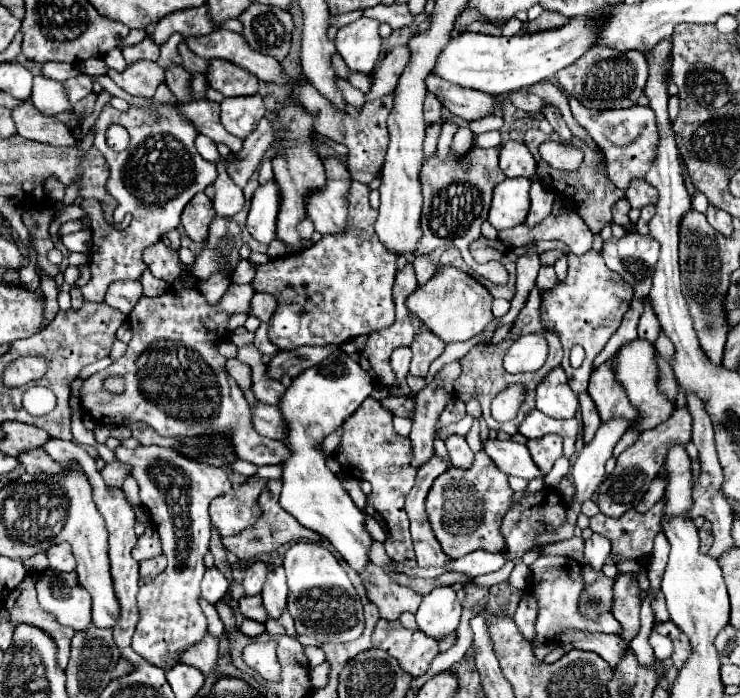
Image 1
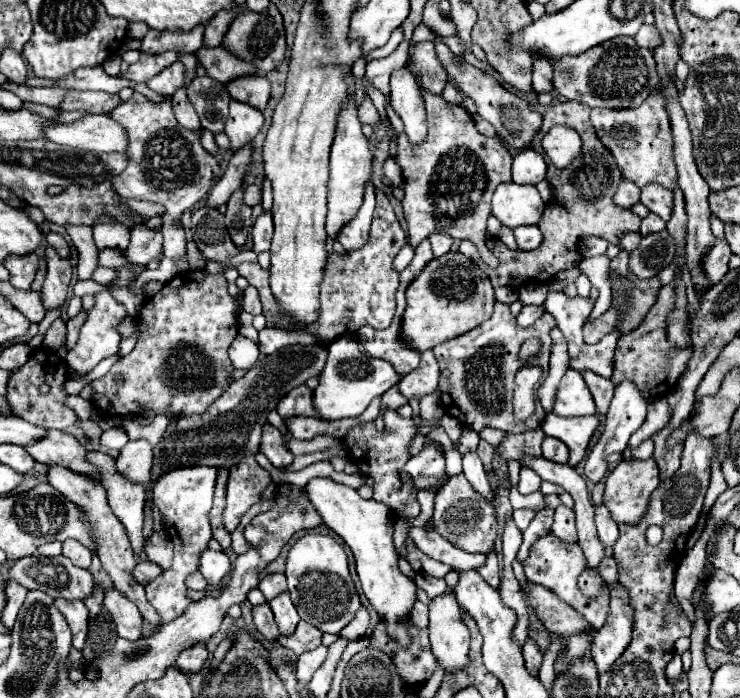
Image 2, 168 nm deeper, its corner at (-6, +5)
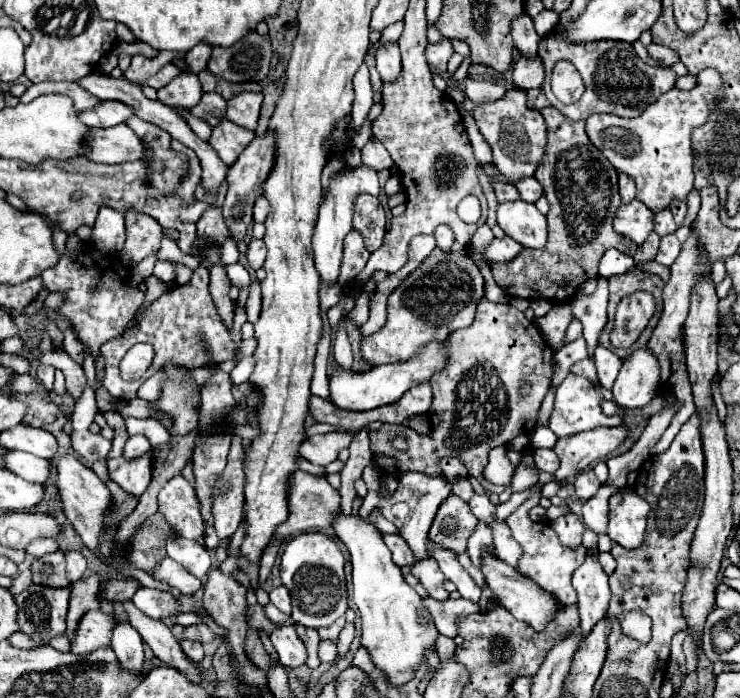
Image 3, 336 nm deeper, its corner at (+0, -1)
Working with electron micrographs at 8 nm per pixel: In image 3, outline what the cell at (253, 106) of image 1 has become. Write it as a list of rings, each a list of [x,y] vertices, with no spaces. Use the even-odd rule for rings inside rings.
[[[222,120],[210,136],[210,146],[218,152],[218,156],[222,158],[222,162],[226,166],[232,166],[236,162],[236,158],[242,154],[242,150],[252,142],[254,132],[246,130],[242,126],[236,126],[230,120]]]

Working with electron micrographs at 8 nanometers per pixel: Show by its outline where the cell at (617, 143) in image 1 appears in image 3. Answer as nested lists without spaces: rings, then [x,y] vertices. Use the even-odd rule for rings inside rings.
[[[706,68],[698,74],[698,84],[696,88],[684,92],[684,90],[670,90],[658,98],[656,104],[646,108],[640,116],[636,118],[620,118],[614,114],[594,114],[586,120],[586,132],[590,142],[610,160],[610,164],[628,176],[634,178],[636,182],[636,198],[644,202],[654,214],[658,210],[666,210],[672,198],[686,198],[688,192],[694,186],[694,152],[692,152],[692,130],[706,124],[706,118],[714,112],[716,104],[722,102],[724,92],[722,92],[722,76],[714,68]]]

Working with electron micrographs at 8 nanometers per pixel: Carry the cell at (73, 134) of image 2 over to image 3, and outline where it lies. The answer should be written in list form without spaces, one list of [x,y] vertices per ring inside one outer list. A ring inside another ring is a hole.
[[[118,124],[112,128],[94,128],[90,130],[90,138],[86,140],[86,152],[90,152],[90,160],[102,164],[124,164],[134,160],[144,160],[146,148],[140,138],[126,126]]]

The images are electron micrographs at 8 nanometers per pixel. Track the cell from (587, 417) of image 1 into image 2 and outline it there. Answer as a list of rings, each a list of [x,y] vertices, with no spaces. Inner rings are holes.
[[[584,372],[584,380],[590,388],[590,394],[596,402],[596,412],[602,416],[608,412],[608,406],[610,406],[610,400],[612,400],[612,392],[614,392],[614,386],[610,380],[594,374],[594,372]]]

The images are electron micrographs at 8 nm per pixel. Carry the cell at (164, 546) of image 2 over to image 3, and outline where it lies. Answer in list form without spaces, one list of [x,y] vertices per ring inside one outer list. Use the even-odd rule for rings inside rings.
[[[164,558],[158,564],[154,576],[160,582],[168,582],[172,588],[180,590],[182,594],[194,594],[196,590],[202,588],[202,582],[198,578],[194,578],[184,566],[180,566],[178,562],[174,562],[172,558]]]

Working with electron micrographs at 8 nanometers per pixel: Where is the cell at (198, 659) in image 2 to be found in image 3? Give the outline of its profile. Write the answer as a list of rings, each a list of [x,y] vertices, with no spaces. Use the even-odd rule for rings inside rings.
[[[182,640],[180,642],[182,650],[186,652],[186,656],[194,662],[202,662],[204,660],[204,650],[202,650],[202,644],[198,640]]]

